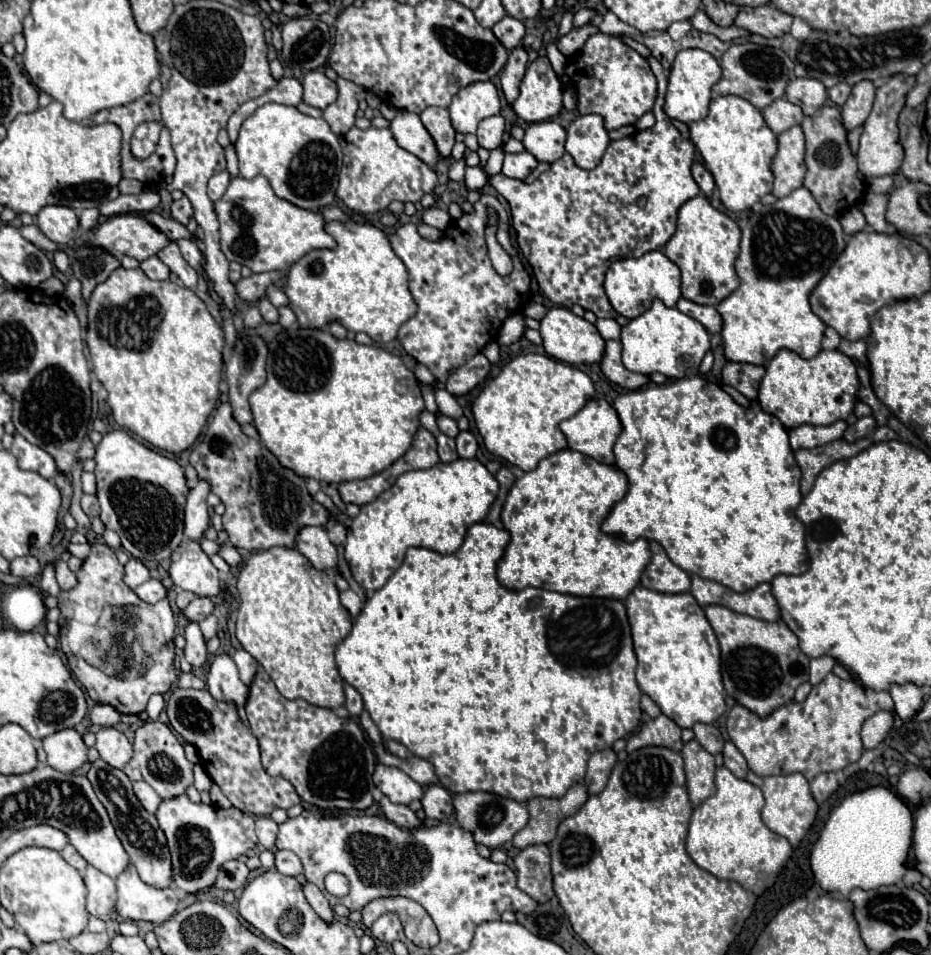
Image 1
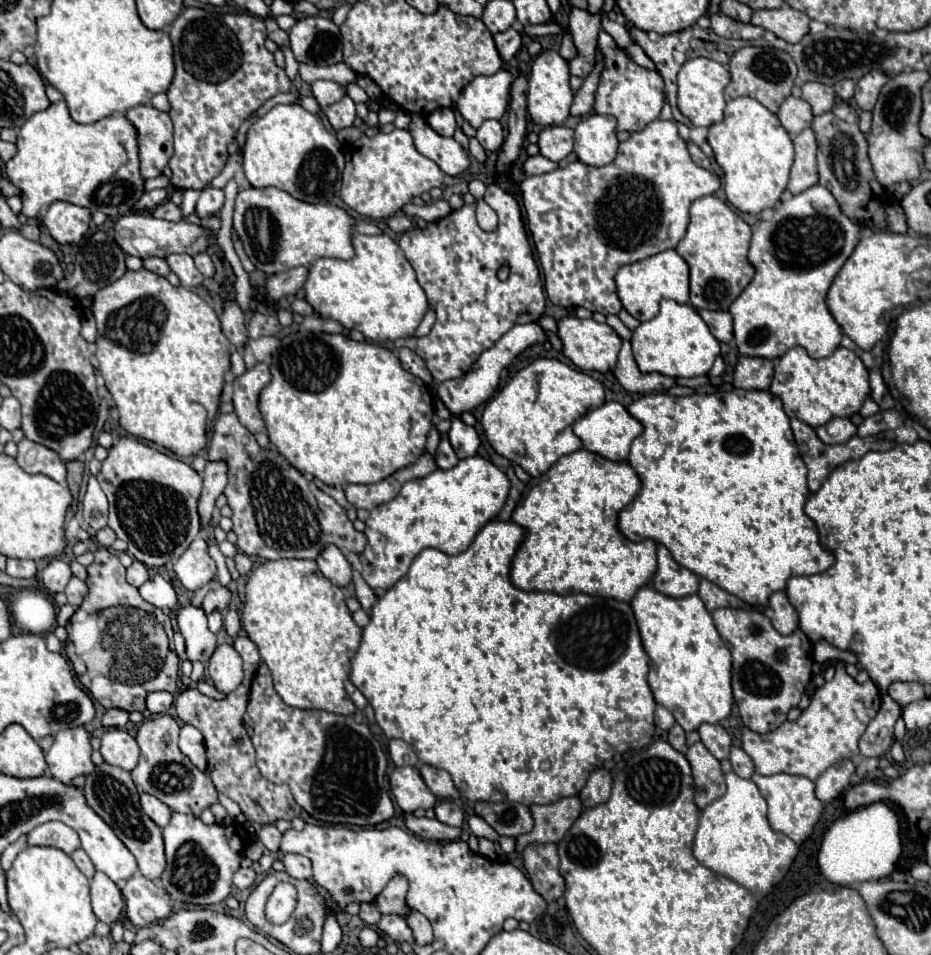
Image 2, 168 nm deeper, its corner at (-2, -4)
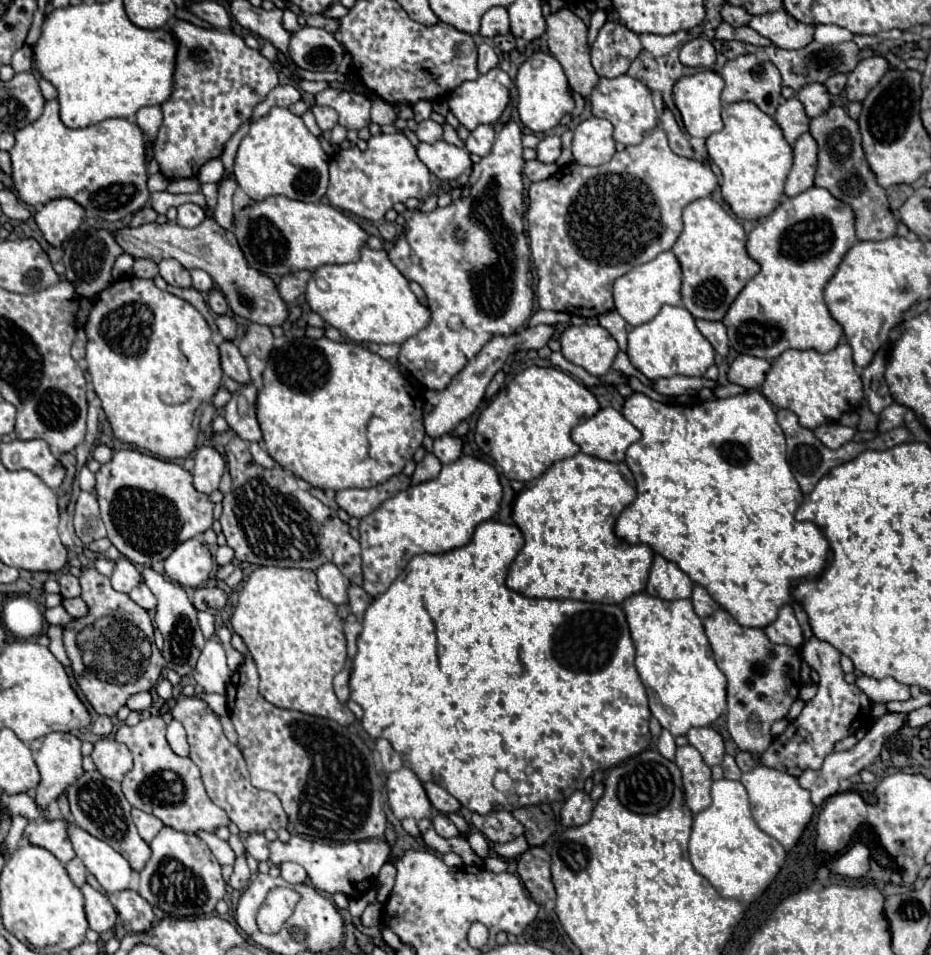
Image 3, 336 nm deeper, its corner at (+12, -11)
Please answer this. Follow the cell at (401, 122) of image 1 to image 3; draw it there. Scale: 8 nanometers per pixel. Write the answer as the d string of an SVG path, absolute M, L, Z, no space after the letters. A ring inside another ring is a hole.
M445 140L433 144L419 142L417 156L429 168L431 174L435 174L439 180L449 180L449 182L461 176L471 166L467 150L447 144Z

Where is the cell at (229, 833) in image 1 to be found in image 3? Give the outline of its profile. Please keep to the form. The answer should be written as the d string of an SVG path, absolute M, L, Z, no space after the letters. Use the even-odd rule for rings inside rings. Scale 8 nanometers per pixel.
M169 826L153 838L151 858L139 872L139 894L151 904L159 906L167 914L175 916L199 916L215 910L215 904L225 896L225 880L221 876L221 864L209 850L209 846L195 834L177 832Z

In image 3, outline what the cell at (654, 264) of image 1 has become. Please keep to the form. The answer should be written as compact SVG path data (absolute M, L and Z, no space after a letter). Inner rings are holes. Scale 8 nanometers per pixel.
M661 252L655 260L641 264L627 272L625 276L617 278L613 284L613 298L615 298L615 310L623 316L623 320L631 326L641 326L649 322L665 304L677 306L681 304L681 268L673 252Z

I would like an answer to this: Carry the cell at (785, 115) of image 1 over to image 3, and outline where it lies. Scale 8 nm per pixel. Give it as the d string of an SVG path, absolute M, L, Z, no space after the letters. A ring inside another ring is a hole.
M789 98L779 104L775 112L775 122L783 130L783 136L789 144L793 144L801 134L809 130L809 118L803 110L803 104L797 98Z

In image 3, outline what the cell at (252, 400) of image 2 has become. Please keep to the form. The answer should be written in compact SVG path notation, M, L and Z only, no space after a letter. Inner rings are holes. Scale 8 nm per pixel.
M253 384L241 386L237 392L231 394L231 400L225 406L225 420L229 428L247 442L259 442L261 430L255 416L255 398L257 388Z

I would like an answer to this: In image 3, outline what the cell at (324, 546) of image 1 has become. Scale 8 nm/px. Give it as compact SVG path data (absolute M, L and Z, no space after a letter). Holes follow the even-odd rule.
M327 562L327 564L319 566L315 570L315 576L317 576L317 584L319 584L323 598L331 600L333 604L347 602L347 582L335 564Z

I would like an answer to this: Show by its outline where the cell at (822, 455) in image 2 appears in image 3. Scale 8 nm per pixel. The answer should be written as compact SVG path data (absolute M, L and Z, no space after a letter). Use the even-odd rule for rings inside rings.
M777 410L777 422L779 422L779 426L783 428L785 438L787 438L787 462L789 462L791 472L793 472L793 476L795 476L795 480L797 480L797 484L799 484L799 488L801 488L801 492L803 492L805 496L815 488L815 484L821 480L821 476L825 476L825 474L827 474L831 468L835 468L837 464L849 462L849 460L857 458L861 452L865 452L865 450L885 450L885 448L893 448L893 446L897 446L897 444L901 444L901 442L909 440L909 432L907 432L905 428L897 428L897 430L879 434L877 438L873 438L873 440L869 440L869 442L855 442L855 440L853 440L853 442L849 442L849 444L843 444L843 446L837 448L837 450L829 450L827 446L823 446L823 444L813 436L811 430L799 426L797 416L795 416L793 412L789 412L789 410Z

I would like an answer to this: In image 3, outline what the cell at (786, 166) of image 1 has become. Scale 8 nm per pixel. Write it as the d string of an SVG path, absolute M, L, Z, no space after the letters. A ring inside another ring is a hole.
M811 134L797 138L793 148L793 166L785 180L785 194L797 196L813 186L813 176L817 168L817 144Z

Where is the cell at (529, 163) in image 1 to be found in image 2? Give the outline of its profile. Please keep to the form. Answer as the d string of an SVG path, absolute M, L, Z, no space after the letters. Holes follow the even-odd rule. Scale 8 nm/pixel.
M535 155L535 157L529 157L525 161L525 173L527 175L539 175L539 173L547 173L547 171L553 171L557 169L559 165L555 161L549 161L547 157L543 155Z

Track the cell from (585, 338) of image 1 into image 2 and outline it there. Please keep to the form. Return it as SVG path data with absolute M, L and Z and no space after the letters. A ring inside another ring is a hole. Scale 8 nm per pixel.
M567 315L559 321L559 339L563 341L563 355L569 357L579 369L599 373L613 371L623 343L623 339L607 323L597 323L595 319L579 319L575 315Z

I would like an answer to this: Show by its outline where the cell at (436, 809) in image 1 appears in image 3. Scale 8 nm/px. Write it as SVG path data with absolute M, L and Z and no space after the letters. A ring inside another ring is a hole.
M437 814L437 816L433 818L433 828L435 828L435 832L437 832L439 836L443 836L443 838L459 836L457 828L453 826L453 822L451 822L447 816L443 816L443 814Z

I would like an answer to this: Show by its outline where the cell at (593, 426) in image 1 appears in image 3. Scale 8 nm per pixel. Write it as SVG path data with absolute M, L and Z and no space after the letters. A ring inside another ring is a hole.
M601 408L595 416L577 424L571 438L589 456L623 462L625 450L641 438L641 432L615 408Z

